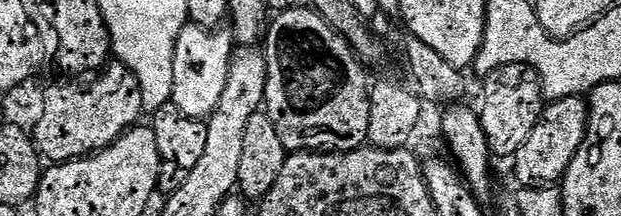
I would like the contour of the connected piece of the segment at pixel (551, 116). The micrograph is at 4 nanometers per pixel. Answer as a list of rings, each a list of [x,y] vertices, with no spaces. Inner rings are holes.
[[[583,96],[552,100],[544,107],[537,126],[533,126],[529,138],[521,142],[521,150],[517,150],[513,157],[519,188],[551,188],[562,181],[587,133],[588,107]]]

